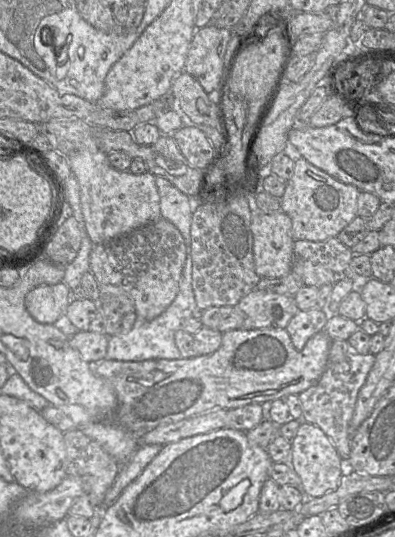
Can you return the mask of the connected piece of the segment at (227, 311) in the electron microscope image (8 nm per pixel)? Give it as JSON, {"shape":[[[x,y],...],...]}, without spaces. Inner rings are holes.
{"shape":[[[237,306],[209,307],[202,311],[203,326],[221,333],[231,330],[251,330],[251,320]]]}

